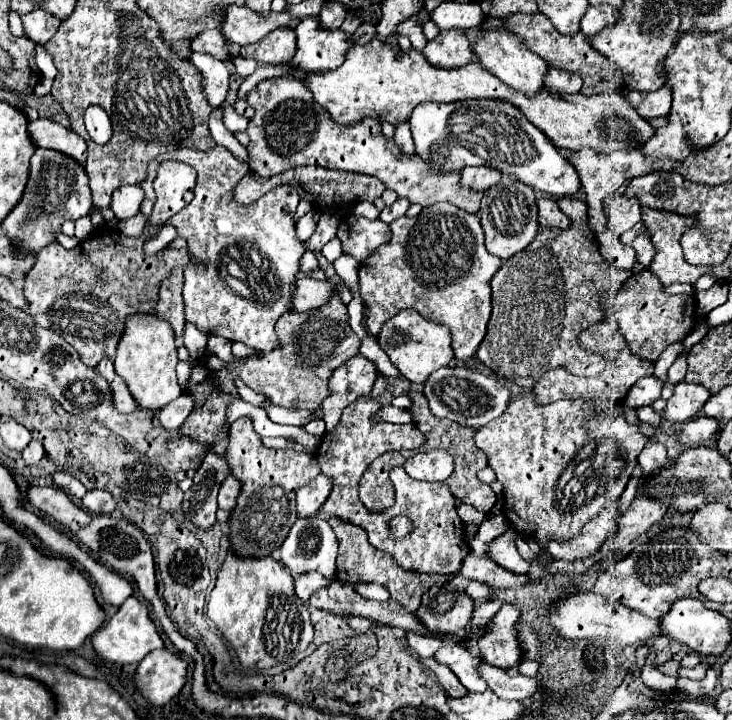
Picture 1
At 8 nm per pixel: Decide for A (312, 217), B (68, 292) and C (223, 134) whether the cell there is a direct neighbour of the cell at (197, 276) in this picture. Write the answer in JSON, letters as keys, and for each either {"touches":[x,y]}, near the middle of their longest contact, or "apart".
{"A":{"touches":[296,235]},"B":{"touches":[191,255]},"C":{"touches":[232,152]}}

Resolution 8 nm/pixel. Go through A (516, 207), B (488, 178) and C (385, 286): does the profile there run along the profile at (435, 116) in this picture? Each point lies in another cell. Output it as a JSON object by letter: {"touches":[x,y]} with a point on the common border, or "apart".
{"A":{"touches":[520,181]},"B":{"touches":[483,165]},"C":"apart"}

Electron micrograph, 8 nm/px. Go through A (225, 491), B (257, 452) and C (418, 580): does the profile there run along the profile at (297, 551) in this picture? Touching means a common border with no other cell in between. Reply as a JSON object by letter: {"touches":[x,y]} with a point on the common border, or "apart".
{"A":"apart","B":{"touches":[288,532]},"C":{"touches":[337,545]}}

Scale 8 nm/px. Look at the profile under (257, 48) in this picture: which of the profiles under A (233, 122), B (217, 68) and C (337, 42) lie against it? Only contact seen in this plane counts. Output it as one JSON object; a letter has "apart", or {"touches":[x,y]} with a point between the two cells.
{"A":"apart","B":"apart","C":{"touches":[295,44]}}

